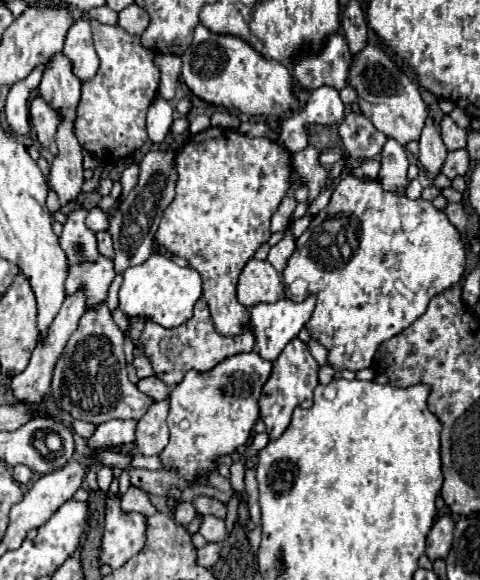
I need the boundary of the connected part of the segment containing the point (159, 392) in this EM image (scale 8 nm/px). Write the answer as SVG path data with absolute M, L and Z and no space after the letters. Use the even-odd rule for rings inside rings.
M146 377L146 379L140 379L138 381L138 385L136 385L142 393L146 393L148 397L152 397L152 399L156 399L156 401L160 401L160 399L166 399L168 397L168 391L170 391L170 387L166 385L166 383L162 383L158 377Z

